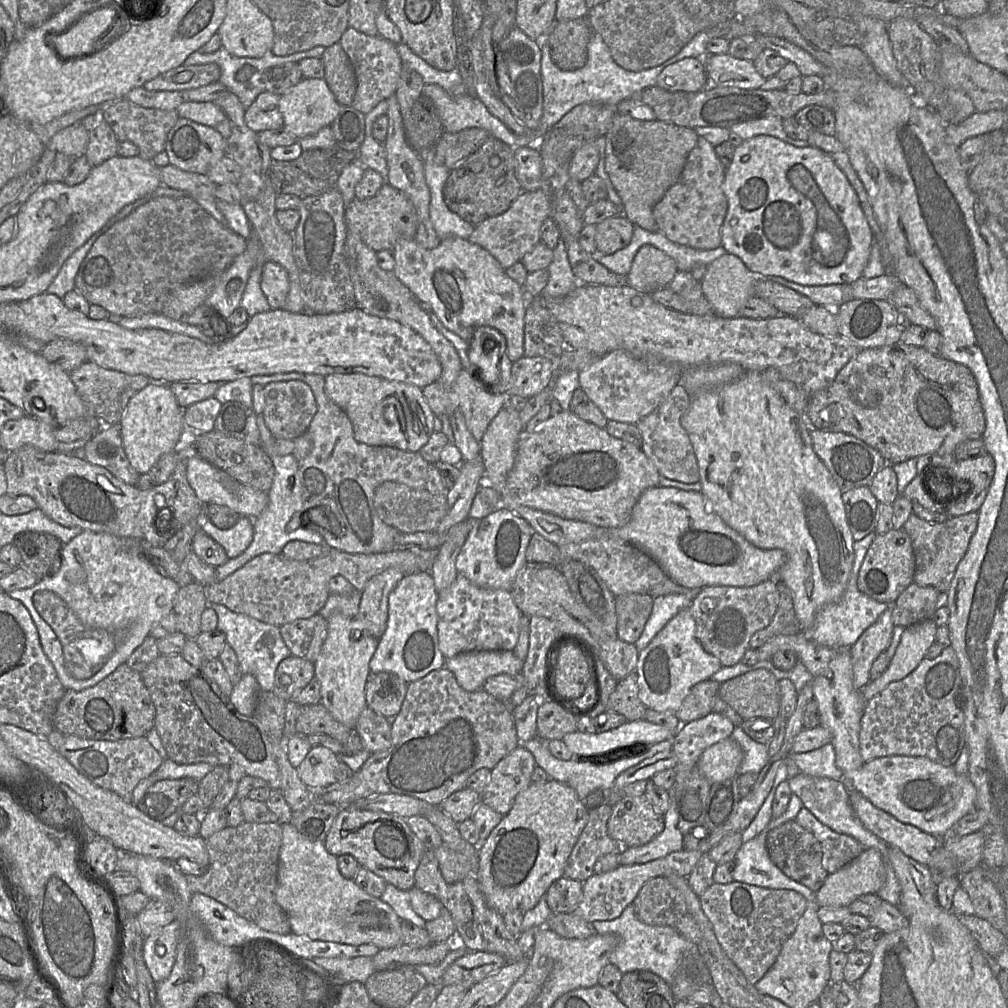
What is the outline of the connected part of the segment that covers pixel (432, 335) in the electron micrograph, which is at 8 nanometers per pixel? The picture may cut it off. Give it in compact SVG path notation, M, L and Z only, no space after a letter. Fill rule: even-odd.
M347 231L344 250L357 308L373 316L395 320L422 336L431 346L442 366L441 376L435 382L439 382L444 387L451 387L464 369L461 357L453 344L437 330L430 311L393 272L385 271L378 265L376 251L368 247L358 234Z

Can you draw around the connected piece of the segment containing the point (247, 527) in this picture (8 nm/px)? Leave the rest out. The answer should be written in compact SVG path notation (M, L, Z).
M201 514L198 518L200 529L224 548L229 559L241 555L251 544L253 522L254 519L240 516L233 527L222 530L217 528L206 514Z

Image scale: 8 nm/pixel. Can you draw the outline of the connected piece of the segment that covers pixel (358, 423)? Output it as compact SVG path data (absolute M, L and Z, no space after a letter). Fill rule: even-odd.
M333 373L325 377L325 391L353 424L355 439L367 445L419 452L434 432L436 415L416 385L362 373Z

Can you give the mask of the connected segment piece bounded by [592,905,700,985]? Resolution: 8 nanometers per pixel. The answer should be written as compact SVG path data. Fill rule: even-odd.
M632 905L626 907L621 916L614 920L594 921L592 923L597 934L614 934L619 938L618 945L610 955L610 963L617 966L623 974L633 971L650 971L671 985L684 959L697 959L697 957L700 957L697 946L682 937L672 927L652 926L641 922L636 916Z

